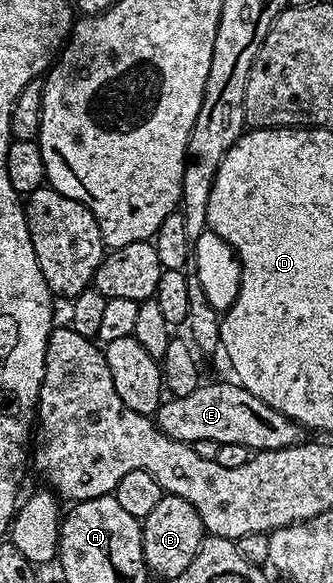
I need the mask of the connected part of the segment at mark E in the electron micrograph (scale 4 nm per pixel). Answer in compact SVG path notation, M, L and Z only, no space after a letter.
M236 381L209 382L197 386L188 396L170 397L157 409L157 427L171 440L194 443L199 440L215 440L223 444L243 444L250 451L286 450L306 441L306 431L297 422L292 422L283 412L263 404L259 396L247 392Z

